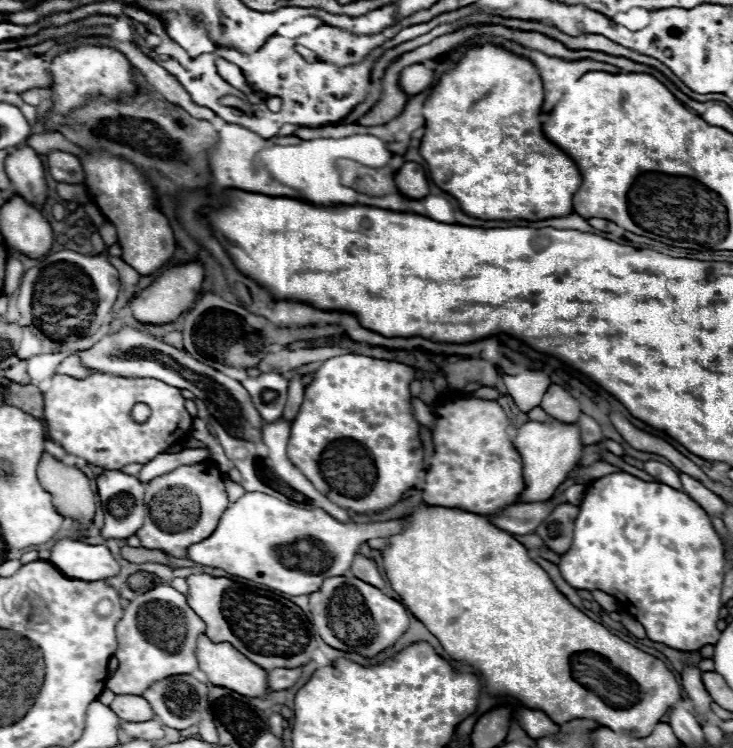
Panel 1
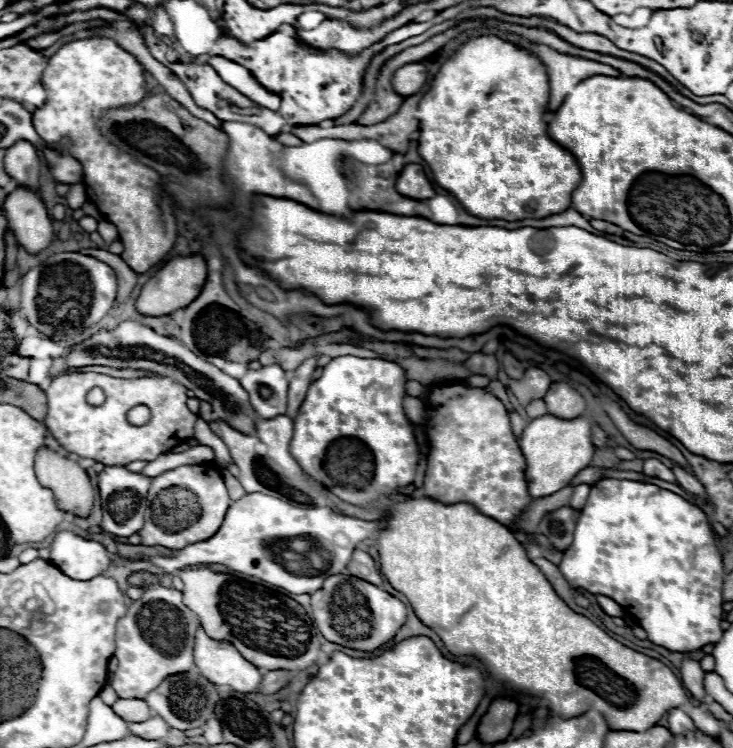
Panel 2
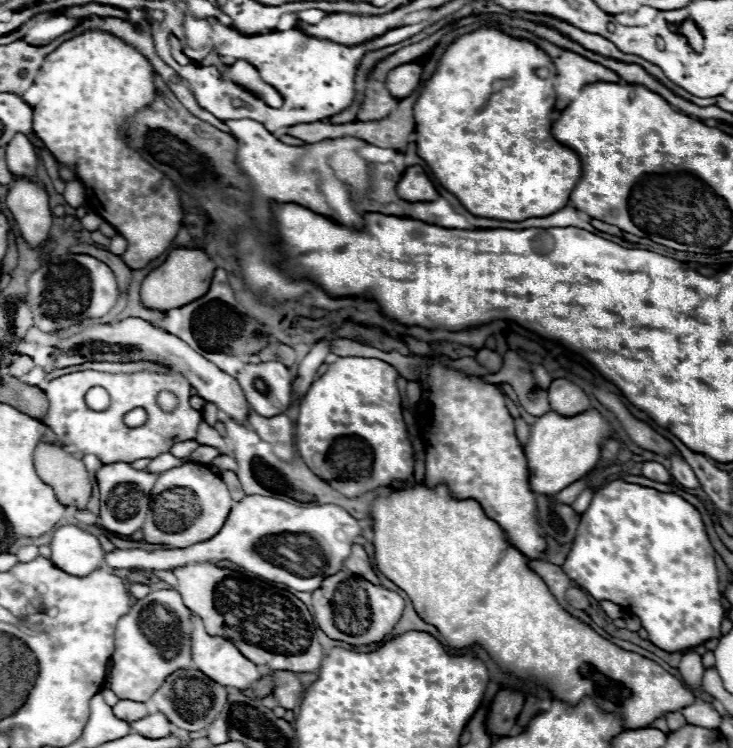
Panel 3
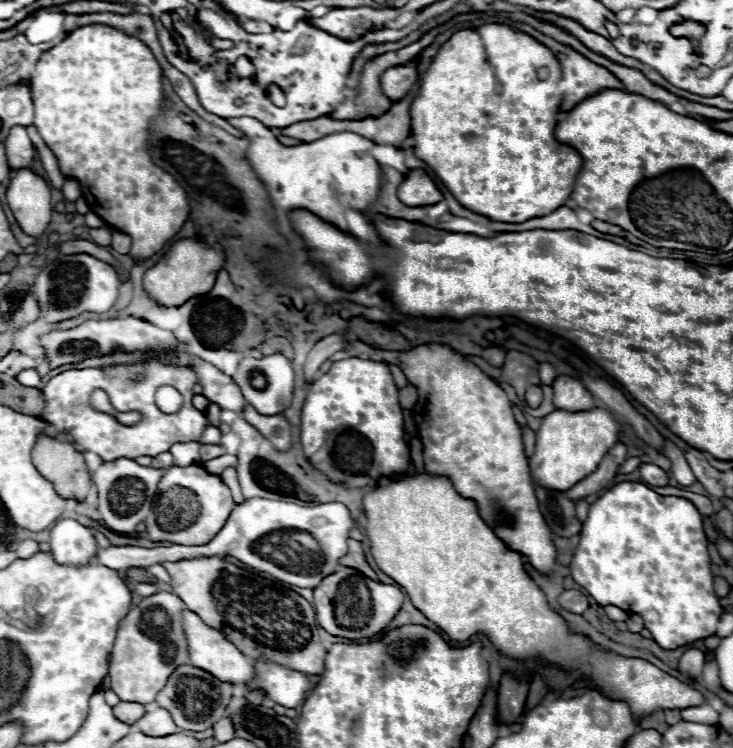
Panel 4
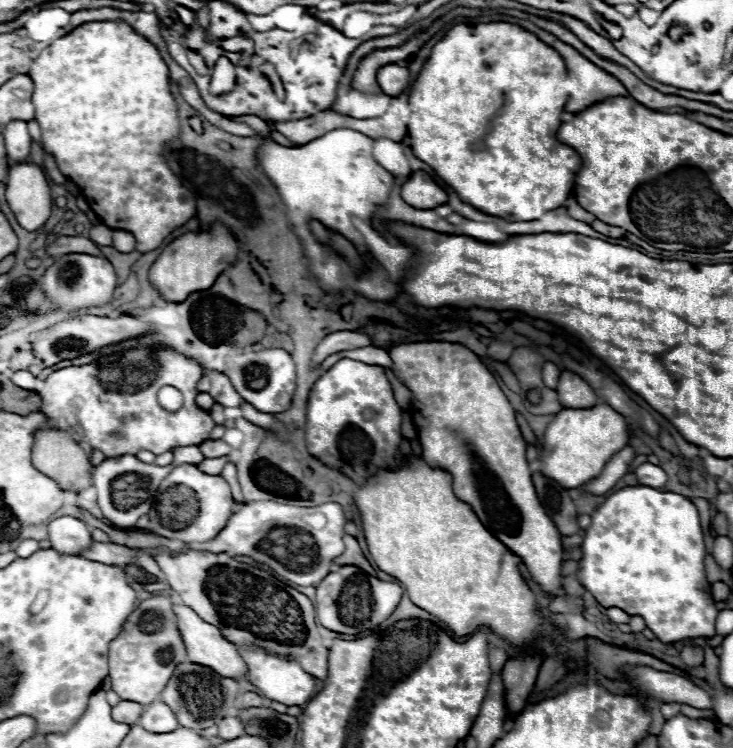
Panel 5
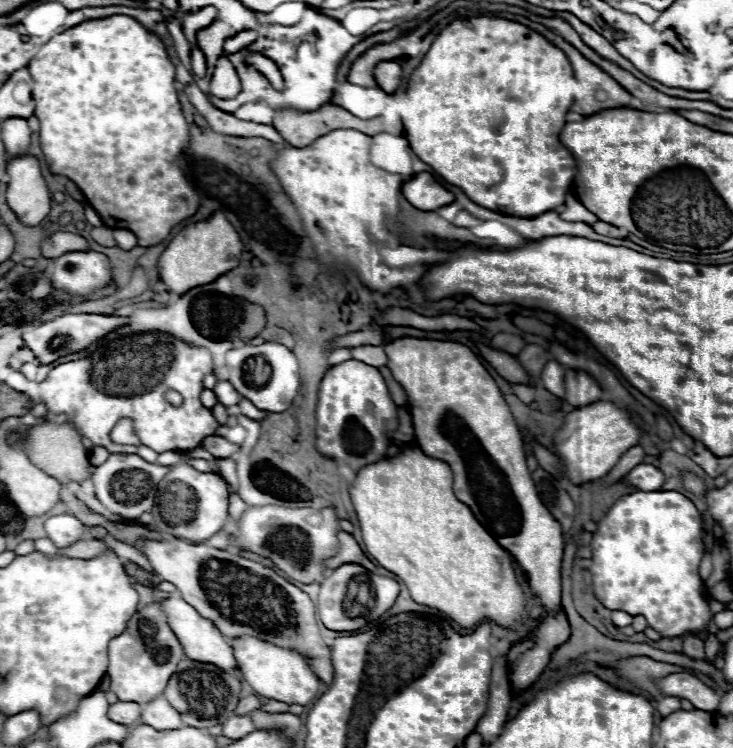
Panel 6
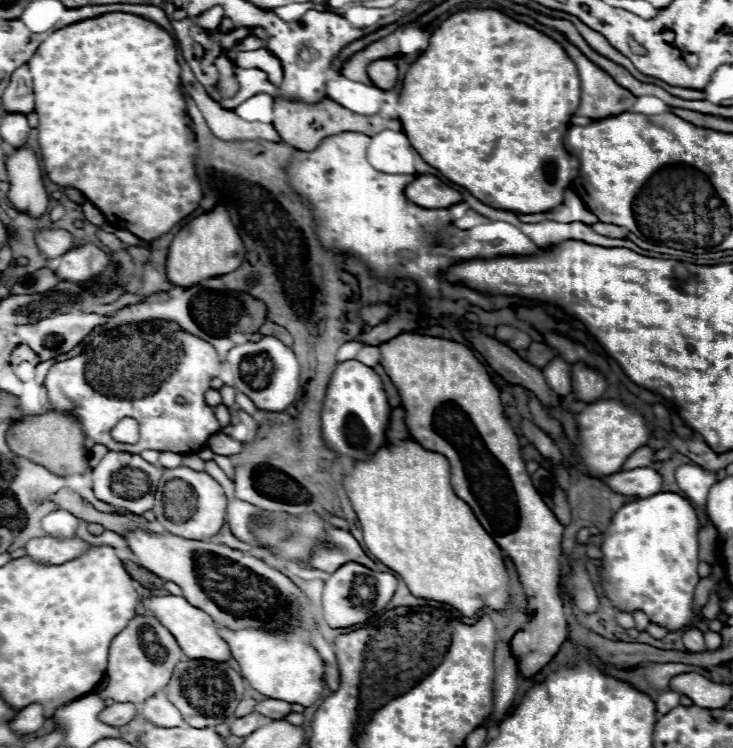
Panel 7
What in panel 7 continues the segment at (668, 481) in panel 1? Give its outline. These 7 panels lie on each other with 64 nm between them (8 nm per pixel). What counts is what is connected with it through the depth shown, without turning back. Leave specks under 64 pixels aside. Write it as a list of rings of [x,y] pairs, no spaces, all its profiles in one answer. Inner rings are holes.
[[[650,466],[634,468],[628,472],[616,472],[600,480],[606,482],[614,492],[620,492],[626,496],[640,496],[640,498],[658,494],[662,488],[662,476]]]

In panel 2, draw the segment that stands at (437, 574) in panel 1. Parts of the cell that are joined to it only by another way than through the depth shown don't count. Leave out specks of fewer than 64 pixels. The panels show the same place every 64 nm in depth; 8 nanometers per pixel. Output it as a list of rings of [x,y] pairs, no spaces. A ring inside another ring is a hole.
[[[410,498],[398,502],[384,522],[386,528],[378,534],[380,570],[392,588],[408,598],[414,614],[440,636],[450,654],[478,658],[496,682],[516,692],[546,700],[548,710],[556,718],[598,712],[612,730],[644,732],[650,730],[668,710],[688,702],[684,686],[666,664],[620,644],[590,618],[568,608],[542,570],[528,560],[524,546],[514,534],[506,526],[500,526],[500,522],[480,514],[474,506],[446,506],[428,498]],[[586,654],[608,654],[608,668],[624,670],[624,678],[636,686],[636,702],[632,706],[616,708],[576,680],[576,660]]]

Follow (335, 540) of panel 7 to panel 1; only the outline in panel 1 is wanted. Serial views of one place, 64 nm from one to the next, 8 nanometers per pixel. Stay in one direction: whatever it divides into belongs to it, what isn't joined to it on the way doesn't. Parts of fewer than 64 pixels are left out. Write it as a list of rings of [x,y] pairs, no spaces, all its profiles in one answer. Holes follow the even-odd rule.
[[[358,554],[358,556],[354,558],[354,564],[352,564],[350,570],[352,570],[352,574],[354,574],[356,578],[360,578],[360,580],[376,586],[376,588],[384,588],[384,578],[380,576],[378,566],[376,566],[372,560],[368,560],[368,558],[364,558],[364,556]]]

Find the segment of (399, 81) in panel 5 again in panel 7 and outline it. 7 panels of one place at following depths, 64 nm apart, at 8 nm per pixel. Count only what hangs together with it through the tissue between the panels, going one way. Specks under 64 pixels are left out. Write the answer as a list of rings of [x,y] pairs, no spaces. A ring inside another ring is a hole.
[[[384,58],[384,60],[376,60],[368,66],[368,76],[370,80],[382,88],[382,90],[392,90],[396,80],[398,80],[398,68],[392,60]]]

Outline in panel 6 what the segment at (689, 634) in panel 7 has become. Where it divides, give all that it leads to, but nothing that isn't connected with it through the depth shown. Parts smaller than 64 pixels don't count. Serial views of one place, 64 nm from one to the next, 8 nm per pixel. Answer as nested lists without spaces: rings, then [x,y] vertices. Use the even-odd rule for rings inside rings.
[[[686,636],[682,654],[686,654],[692,660],[704,660],[704,642],[698,636]]]

